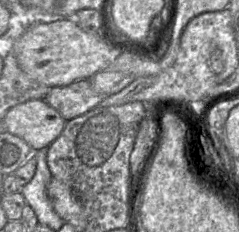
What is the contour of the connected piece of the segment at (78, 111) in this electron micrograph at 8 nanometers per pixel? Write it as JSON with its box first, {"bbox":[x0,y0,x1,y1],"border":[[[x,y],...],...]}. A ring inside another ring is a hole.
{"bbox":[44,79,104,121],"border":[[[83,79],[51,88],[44,100],[70,121],[99,106],[104,98],[94,90],[90,79]]]}

